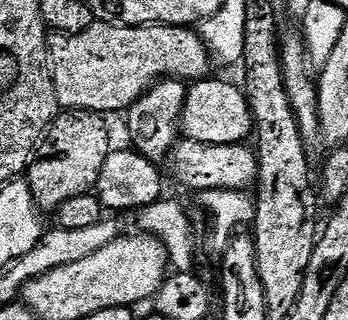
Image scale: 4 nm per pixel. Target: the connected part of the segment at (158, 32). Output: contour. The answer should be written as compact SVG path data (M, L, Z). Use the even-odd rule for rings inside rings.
M94 22L90 28L83 30L83 34L75 34L74 36L62 36L60 34L53 34L48 37L49 41L49 71L53 74L53 81L55 82L55 94L57 95L58 105L62 109L68 110L70 108L82 108L88 112L99 112L102 114L110 114L109 112L124 113L130 108L135 101L143 95L152 84L157 83L158 80L183 80L186 82L196 82L206 79L210 75L209 64L211 65L211 57L209 51L206 50L204 42L202 42L200 35L192 27L189 26L174 26L172 24L147 24L140 28L127 28L123 24L103 24Z

